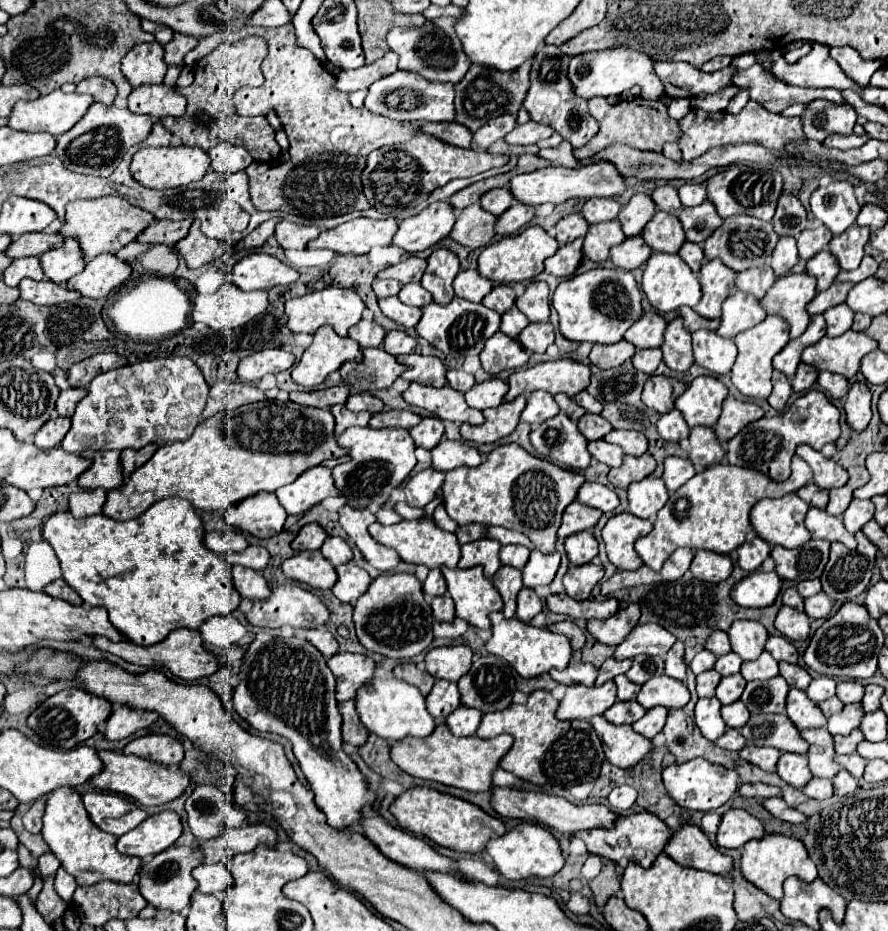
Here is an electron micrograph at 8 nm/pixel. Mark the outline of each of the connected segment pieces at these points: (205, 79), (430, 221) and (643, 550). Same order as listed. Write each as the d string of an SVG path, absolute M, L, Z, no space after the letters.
M246 37L236 43L226 43L214 49L210 55L200 59L194 67L194 83L186 89L178 89L180 95L186 97L186 113L178 119L166 117L160 121L166 131L178 135L182 145L200 147L208 151L218 141L232 141L236 145L244 145L254 161L272 163L280 155L280 147L274 139L274 129L268 125L266 117L238 117L234 113L232 95L240 87L258 87L262 83L260 63L266 57L266 43L262 37Z
M432 203L418 215L408 217L402 221L402 225L398 225L392 245L414 255L418 251L436 245L440 239L448 237L450 229L454 227L454 221L456 215L452 205Z
M798 455L792 457L792 475L782 483L754 469L732 465L708 467L706 471L696 473L686 485L682 485L682 489L670 495L670 501L656 513L654 529L636 541L636 553L640 555L644 565L648 565L654 571L658 571L662 563L680 547L708 549L714 553L728 555L732 549L740 547L752 535L748 513L756 501L764 497L782 497L786 493L798 491L810 479L812 469Z

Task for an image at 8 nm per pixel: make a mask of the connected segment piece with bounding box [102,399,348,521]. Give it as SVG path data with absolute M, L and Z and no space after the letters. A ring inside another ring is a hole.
M264 399L226 413L216 413L214 417L202 421L190 439L162 445L150 461L146 461L128 477L126 485L108 491L102 513L118 521L134 519L164 497L182 497L198 511L222 511L260 491L276 491L322 461L338 459L342 455L348 455L348 449L338 447L334 437L334 415L328 409L306 407L292 401L276 403Z

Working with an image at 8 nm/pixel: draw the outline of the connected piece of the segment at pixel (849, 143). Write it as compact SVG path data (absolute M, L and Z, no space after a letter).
M852 133L852 135L834 135L834 137L828 137L824 141L824 145L830 147L830 149L842 149L842 151L846 151L846 149L852 149L852 147L860 147L866 141L868 141L868 135L858 137L858 135Z

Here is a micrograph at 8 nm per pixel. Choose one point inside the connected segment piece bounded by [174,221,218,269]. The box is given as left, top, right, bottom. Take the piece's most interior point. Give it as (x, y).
(197, 250)

